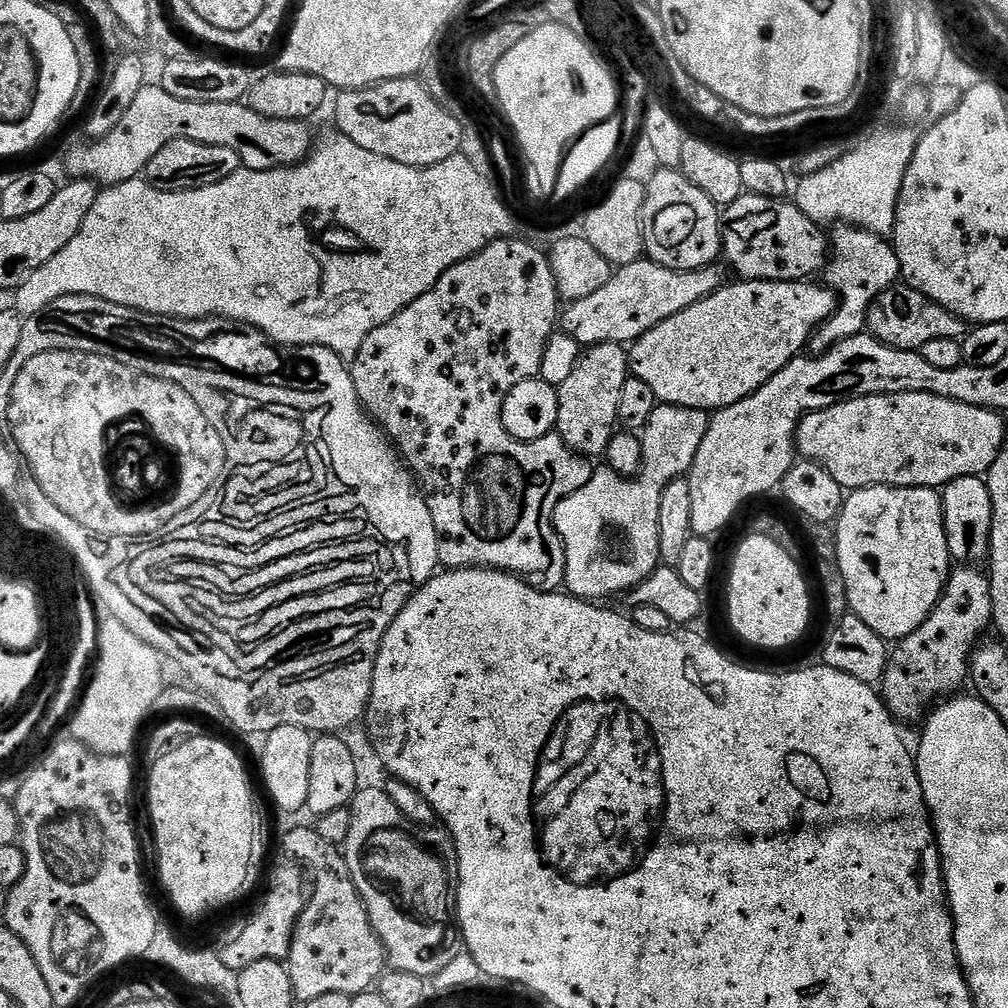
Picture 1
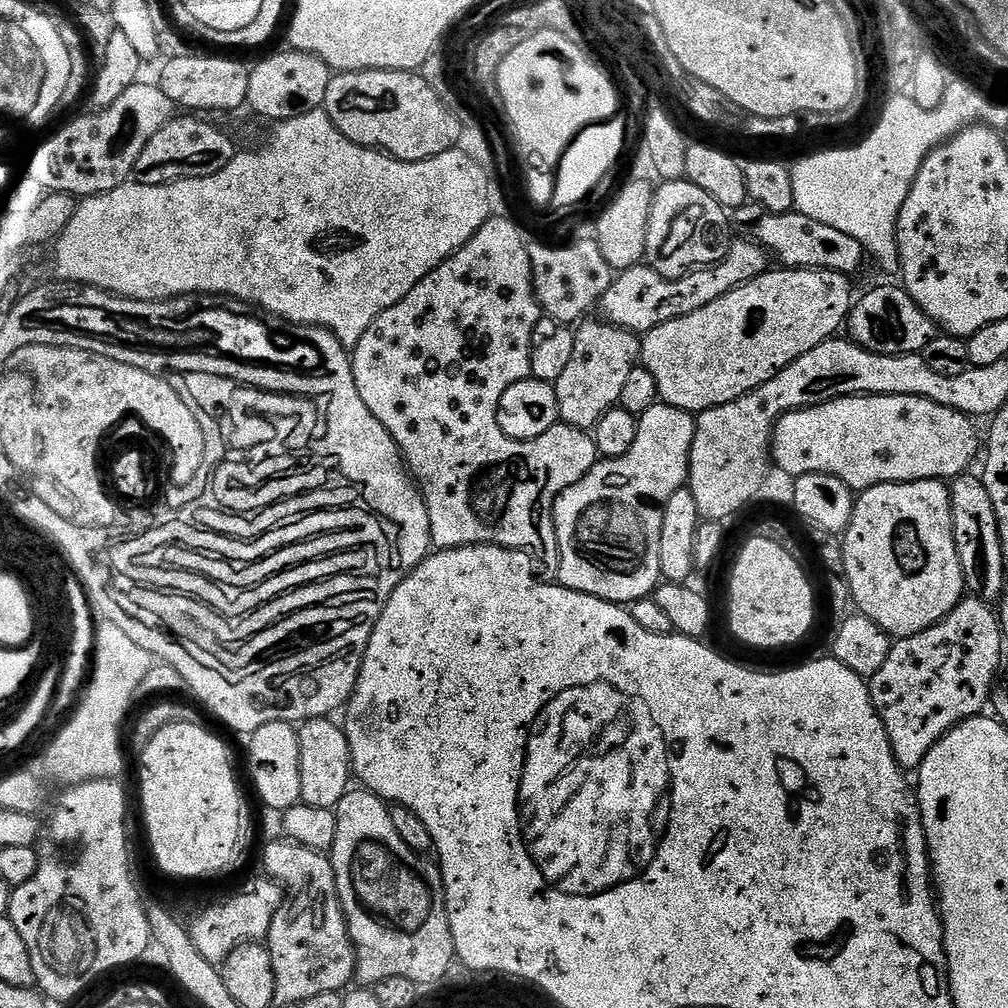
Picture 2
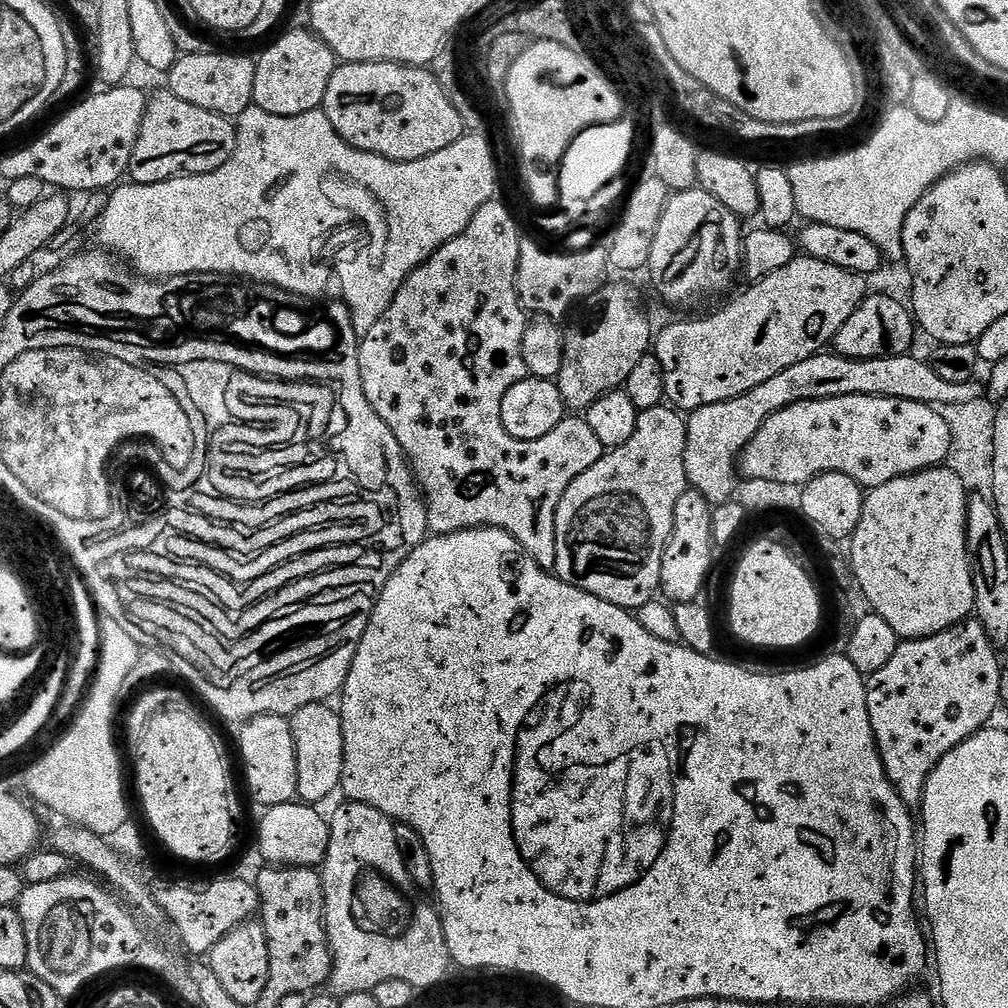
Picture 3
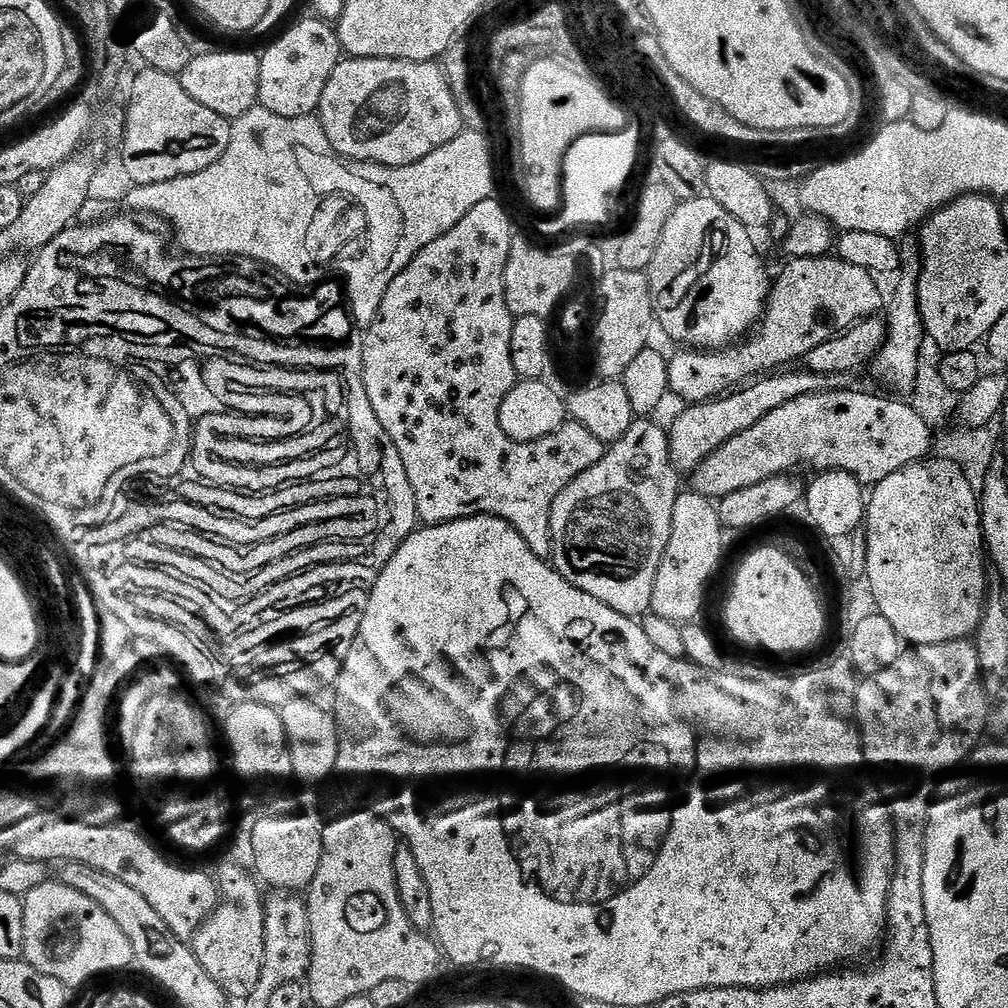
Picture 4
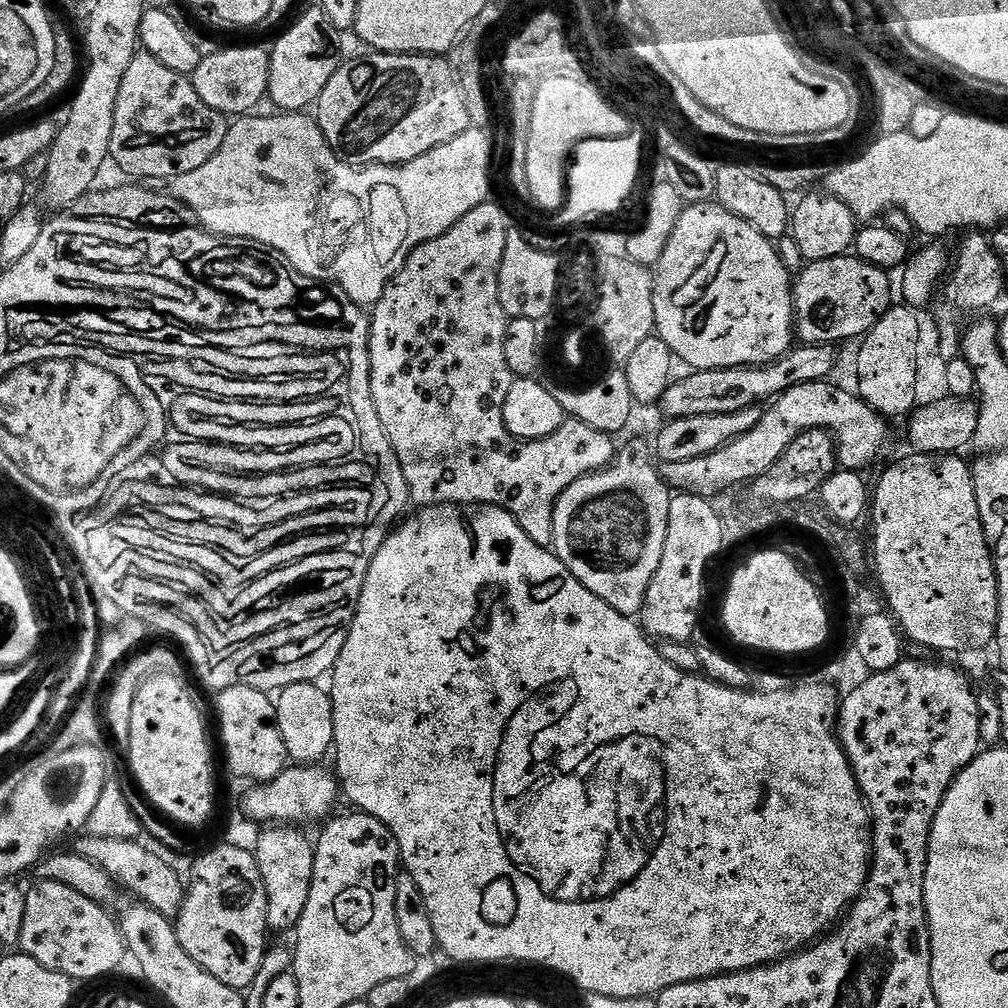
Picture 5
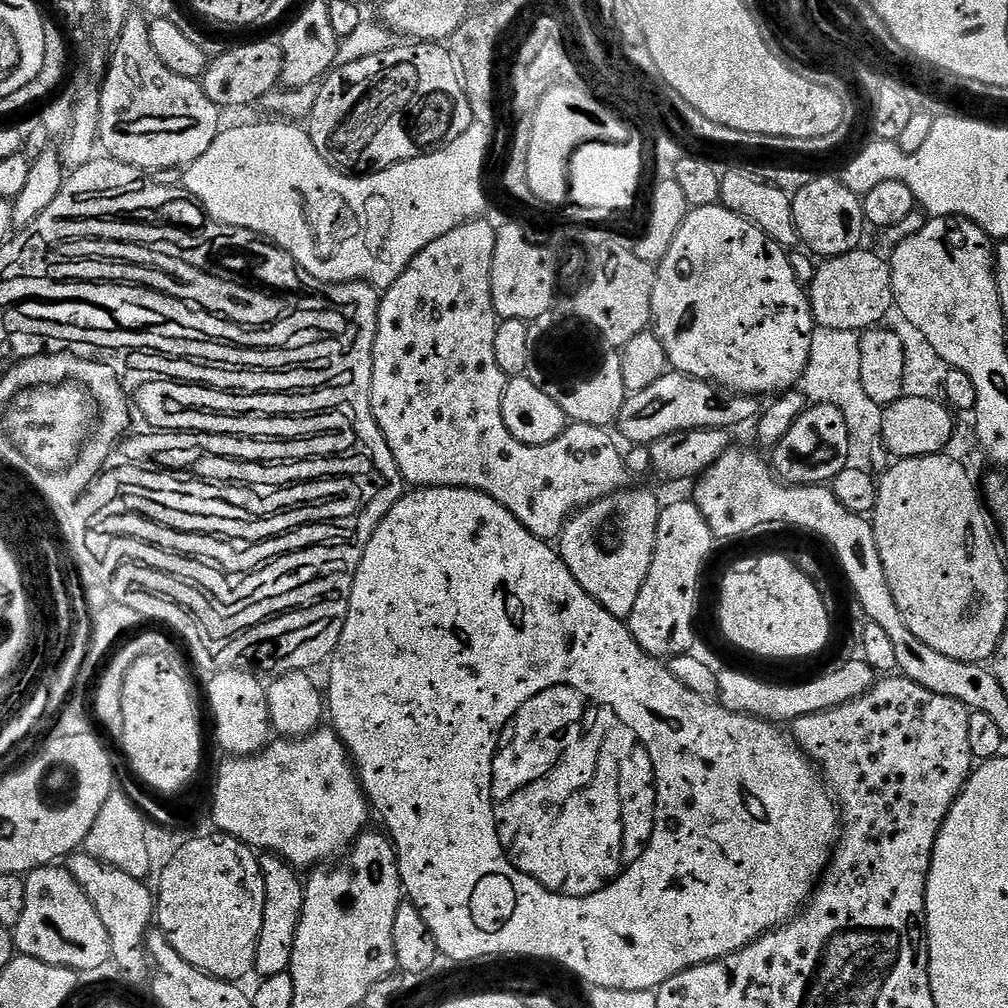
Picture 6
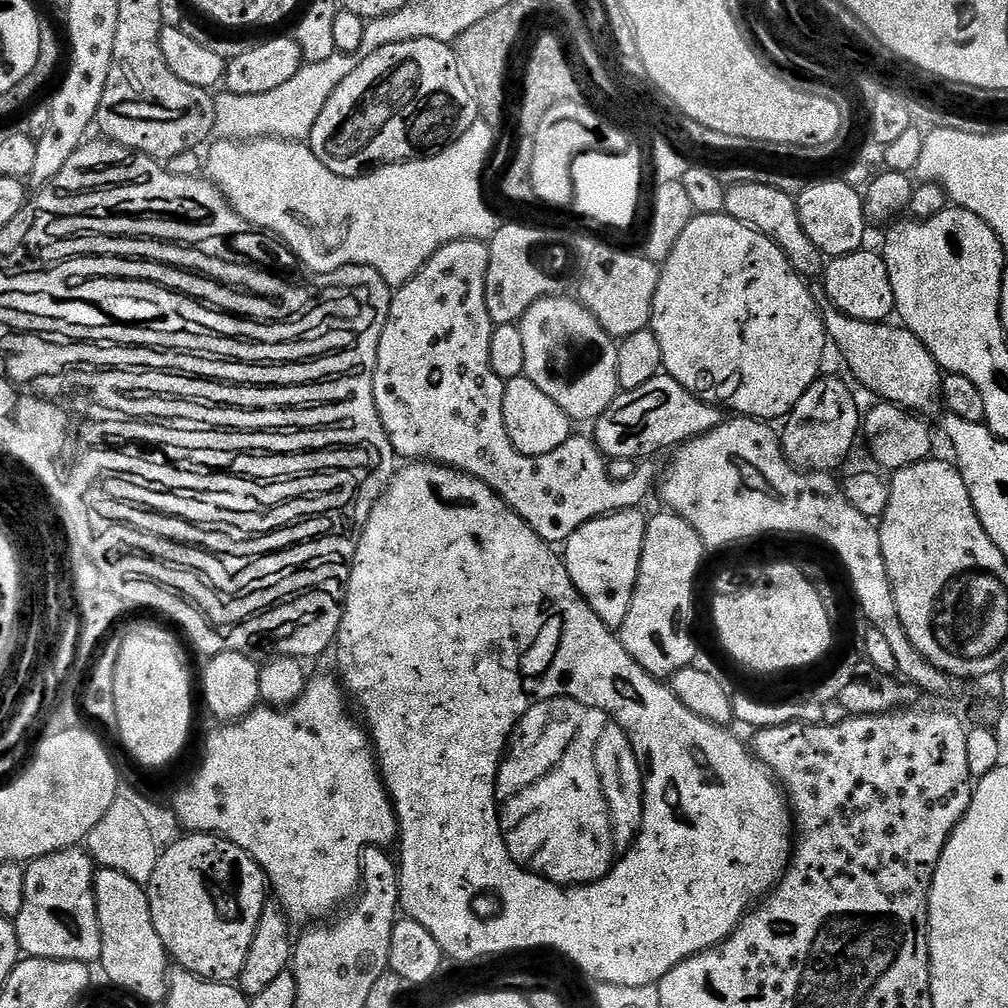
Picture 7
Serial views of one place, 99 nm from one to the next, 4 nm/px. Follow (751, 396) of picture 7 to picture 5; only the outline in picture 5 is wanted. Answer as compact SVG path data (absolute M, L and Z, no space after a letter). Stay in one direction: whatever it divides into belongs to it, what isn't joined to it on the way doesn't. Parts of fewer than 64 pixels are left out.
M709 202L706 204L689 204L684 213L678 218L674 226L674 234L666 242L666 250L662 258L654 265L654 318L656 319L655 335L670 346L673 357L684 364L689 364L689 369L705 372L719 368L754 368L758 364L773 364L780 360L794 347L794 325L796 322L796 309L792 307L792 289L794 276L777 252L777 245L768 237L761 234L757 228L750 226L742 218L730 214L721 204Z

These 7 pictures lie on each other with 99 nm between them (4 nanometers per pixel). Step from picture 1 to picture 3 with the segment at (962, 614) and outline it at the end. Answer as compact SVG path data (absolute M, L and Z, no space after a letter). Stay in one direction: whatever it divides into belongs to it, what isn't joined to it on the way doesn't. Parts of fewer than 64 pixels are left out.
M969 618L963 620L961 624L950 626L933 636L901 642L898 650L894 650L894 658L890 658L890 662L886 662L886 666L882 666L882 670L878 670L873 676L867 677L866 706L870 710L870 726L874 726L874 738L880 751L882 766L886 770L890 782L896 787L904 804L909 806L919 805L924 799L924 787L934 770L934 766L938 766L938 762L942 762L942 758L946 758L946 754L950 754L950 750L954 750L962 742L966 742L966 738L970 738L974 734L981 732L982 729L989 727L991 720L988 719L995 714L996 708L1001 707L1000 665L1002 660L1001 657L996 657L996 652L998 652L997 645L993 644L992 640L989 639L986 630L982 630L982 626L975 618Z

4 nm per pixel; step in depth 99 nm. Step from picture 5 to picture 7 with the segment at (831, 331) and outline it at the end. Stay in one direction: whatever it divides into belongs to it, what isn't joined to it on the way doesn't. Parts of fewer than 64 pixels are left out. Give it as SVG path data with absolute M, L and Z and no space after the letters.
M868 251L851 252L829 259L822 273L822 281L838 310L850 318L878 324L887 321L896 311L894 286L890 286L890 270L886 270L883 255L879 251Z

